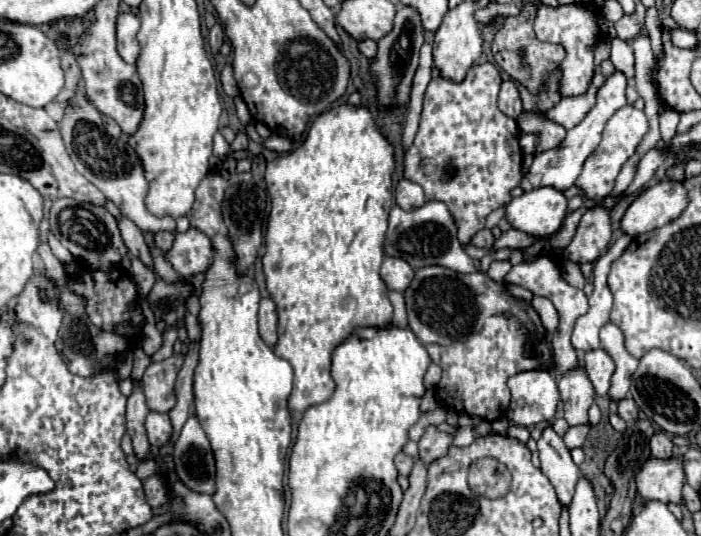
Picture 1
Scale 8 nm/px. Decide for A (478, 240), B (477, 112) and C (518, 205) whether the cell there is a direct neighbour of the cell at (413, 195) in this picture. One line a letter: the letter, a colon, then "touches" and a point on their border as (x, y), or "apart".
A: apart
B: touches (419, 185)
C: apart

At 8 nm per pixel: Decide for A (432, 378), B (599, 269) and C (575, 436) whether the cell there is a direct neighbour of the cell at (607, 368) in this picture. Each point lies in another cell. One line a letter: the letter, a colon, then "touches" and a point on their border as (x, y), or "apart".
A: apart
B: touches (590, 350)
C: apart

